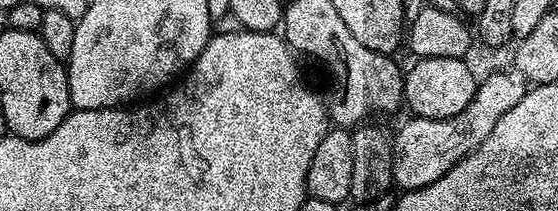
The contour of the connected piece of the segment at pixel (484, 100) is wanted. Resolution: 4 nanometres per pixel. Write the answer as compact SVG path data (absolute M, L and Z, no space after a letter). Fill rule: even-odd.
M502 71L489 75L488 78L480 80L475 90L475 98L469 103L469 107L465 107L465 111L461 111L461 115L453 115L449 119L425 119L424 117L412 116L411 121L407 121L399 129L399 134L394 134L395 142L395 179L394 184L400 185L400 190L410 191L420 189L429 183L433 183L437 179L441 179L441 175L445 175L445 171L449 171L462 157L467 157L481 143L485 143L485 139L489 139L489 131L493 131L493 127L497 127L497 122L501 120L501 115L505 115L505 111L509 111L509 107L521 103L521 99L529 88L528 82L524 81L518 73L514 71Z

